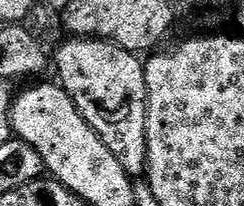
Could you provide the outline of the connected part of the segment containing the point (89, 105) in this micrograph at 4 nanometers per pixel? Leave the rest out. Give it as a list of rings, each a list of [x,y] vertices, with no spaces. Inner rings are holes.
[[[74,36],[72,38],[65,38],[65,41],[57,48],[57,56],[55,52],[55,68],[57,64],[57,72],[59,83],[64,88],[65,93],[69,95],[75,102],[77,109],[83,114],[83,118],[92,126],[99,134],[99,138],[107,146],[107,150],[111,150],[111,154],[115,154],[115,158],[119,158],[119,162],[123,166],[123,170],[127,170],[127,174],[134,178],[144,177],[147,172],[147,165],[149,163],[149,146],[147,138],[147,114],[149,113],[149,91],[147,90],[147,78],[145,77],[145,66],[140,55],[131,53],[125,48],[121,48],[118,44],[113,43],[112,40],[101,40],[91,36]]]

